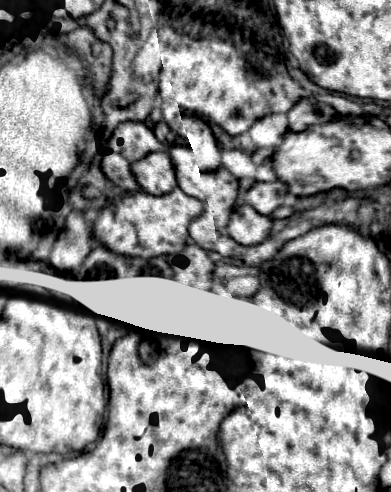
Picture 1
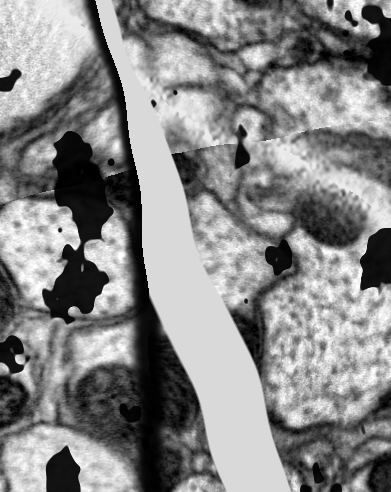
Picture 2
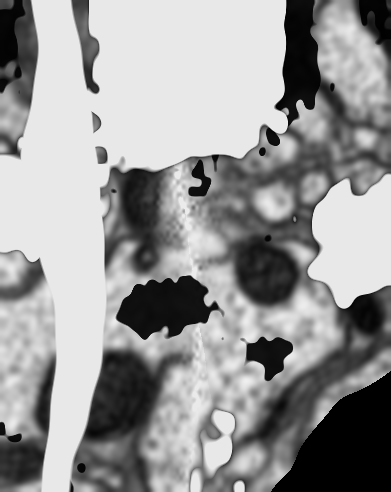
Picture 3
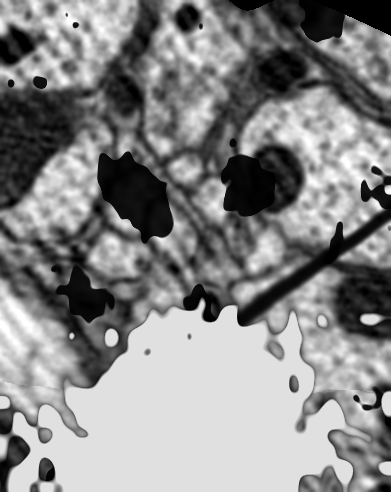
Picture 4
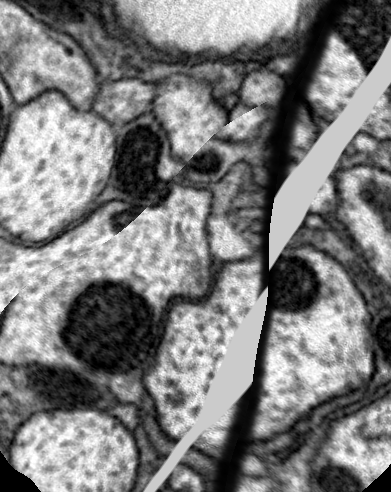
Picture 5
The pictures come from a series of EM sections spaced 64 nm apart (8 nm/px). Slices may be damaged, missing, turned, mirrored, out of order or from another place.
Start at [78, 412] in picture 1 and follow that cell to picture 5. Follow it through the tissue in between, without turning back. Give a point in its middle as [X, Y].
[55, 167]

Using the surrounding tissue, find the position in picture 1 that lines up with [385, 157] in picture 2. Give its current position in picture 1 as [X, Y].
[365, 207]

